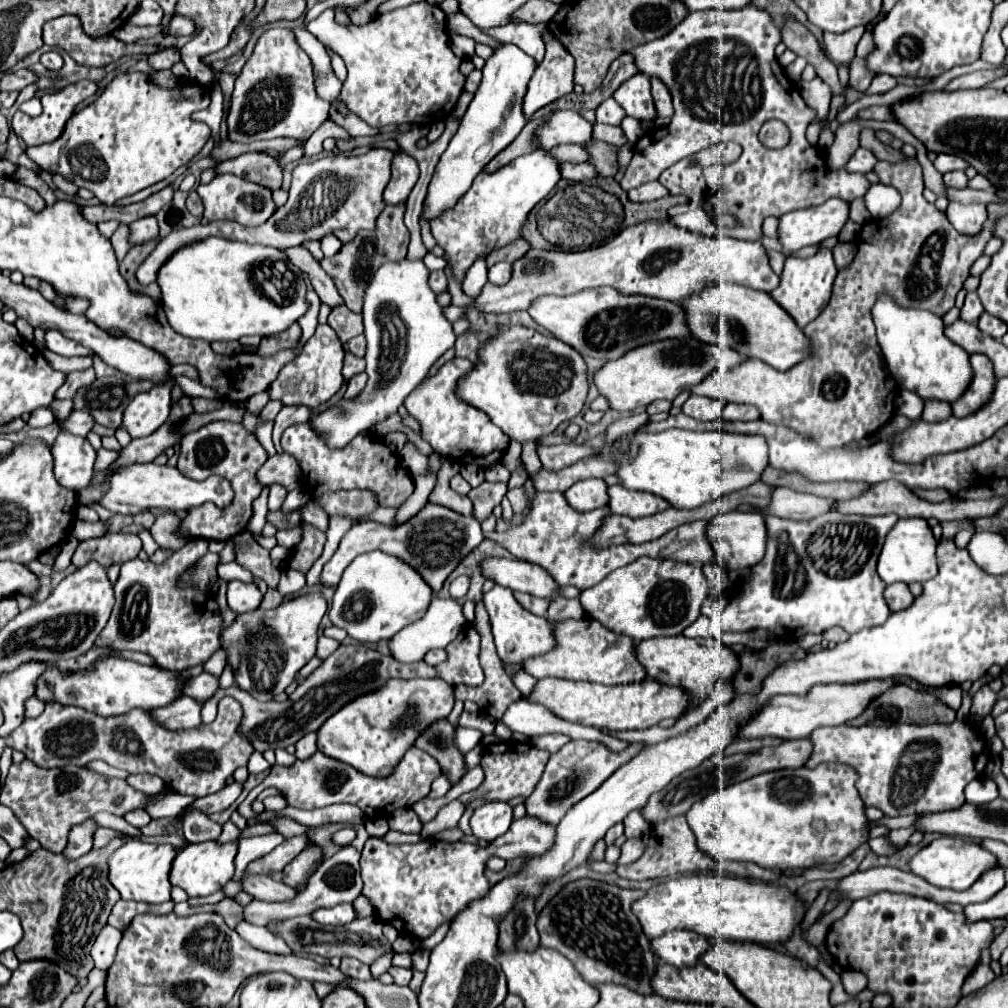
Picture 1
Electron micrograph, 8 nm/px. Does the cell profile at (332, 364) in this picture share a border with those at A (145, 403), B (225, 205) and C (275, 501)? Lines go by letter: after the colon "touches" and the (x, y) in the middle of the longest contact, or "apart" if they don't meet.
A: apart
B: apart
C: apart

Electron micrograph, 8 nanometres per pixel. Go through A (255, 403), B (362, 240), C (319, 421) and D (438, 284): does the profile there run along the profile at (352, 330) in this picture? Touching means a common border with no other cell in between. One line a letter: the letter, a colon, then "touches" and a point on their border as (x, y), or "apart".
A: apart
B: touches (350, 310)
C: touches (363, 323)
D: apart

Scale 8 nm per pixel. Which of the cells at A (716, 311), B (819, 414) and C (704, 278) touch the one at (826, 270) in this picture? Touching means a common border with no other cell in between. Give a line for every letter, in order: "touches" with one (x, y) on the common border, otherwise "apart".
A: touches (785, 310)
B: touches (826, 304)
C: touches (777, 285)

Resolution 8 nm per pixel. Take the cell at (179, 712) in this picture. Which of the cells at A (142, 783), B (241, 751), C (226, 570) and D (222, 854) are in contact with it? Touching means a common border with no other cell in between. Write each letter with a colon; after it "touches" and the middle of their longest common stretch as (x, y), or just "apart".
A: apart
B: touches (173, 729)
C: apart
D: apart

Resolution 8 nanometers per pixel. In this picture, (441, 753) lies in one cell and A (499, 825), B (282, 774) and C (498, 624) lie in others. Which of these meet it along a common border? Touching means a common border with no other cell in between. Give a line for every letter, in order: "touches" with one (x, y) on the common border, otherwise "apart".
A: apart
B: touches (430, 755)
C: apart

